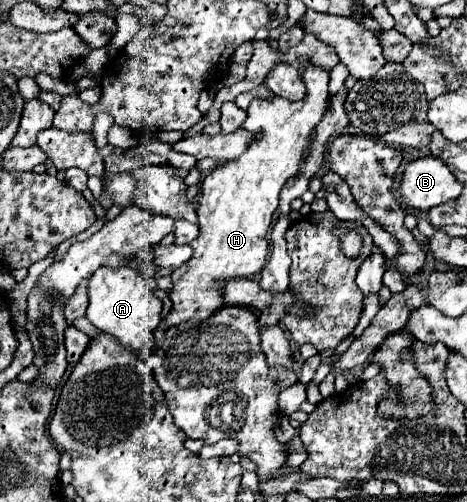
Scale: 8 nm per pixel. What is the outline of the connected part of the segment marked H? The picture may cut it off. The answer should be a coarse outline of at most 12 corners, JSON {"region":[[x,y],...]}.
{"region":[[255,98],[257,134],[197,200],[193,258],[171,274],[167,328],[209,318],[225,280],[265,266],[279,192],[299,174],[329,100]]}

